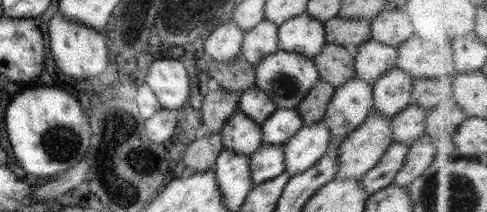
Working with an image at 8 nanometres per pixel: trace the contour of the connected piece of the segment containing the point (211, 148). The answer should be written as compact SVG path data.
M206 133L195 139L182 154L185 168L193 169L194 173L202 173L212 169L216 158L223 150L220 133Z

